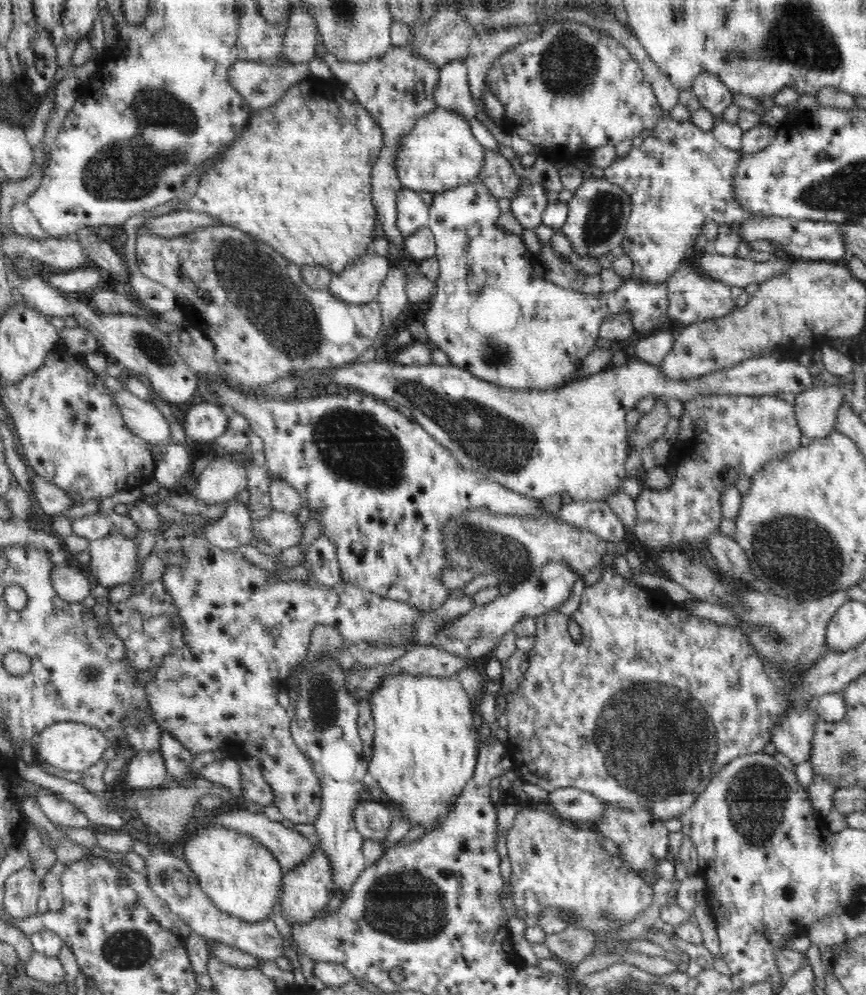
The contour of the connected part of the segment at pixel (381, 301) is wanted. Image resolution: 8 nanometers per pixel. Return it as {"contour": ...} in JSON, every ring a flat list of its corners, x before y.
{"contour":[[392,267,387,274,382,286,379,288,379,294,376,302,382,309,383,324,388,329,392,323,402,314,408,299,405,293,404,269,402,267]]}

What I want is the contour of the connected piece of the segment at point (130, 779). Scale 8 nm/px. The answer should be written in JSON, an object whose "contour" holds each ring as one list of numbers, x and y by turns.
{"contour":[[161,751,136,753,128,762,127,776,125,776,127,789,134,793,136,789,161,788,168,771]]}

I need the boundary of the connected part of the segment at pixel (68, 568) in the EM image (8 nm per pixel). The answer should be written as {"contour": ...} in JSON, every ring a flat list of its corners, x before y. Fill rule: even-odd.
{"contour":[[69,563,55,567,50,577,56,593,66,602,81,604,86,597,91,596,92,580,88,581,79,565]]}

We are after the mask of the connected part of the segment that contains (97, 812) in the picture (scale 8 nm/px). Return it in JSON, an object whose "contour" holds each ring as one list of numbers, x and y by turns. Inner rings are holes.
{"contour":[[18,758,16,763,17,772,22,779,33,781,72,802,82,814,88,816,91,824,110,827,112,831,118,830,125,824,125,818,121,818,116,811,109,811,108,805,90,793,81,783,50,775,35,761,29,765,22,758]]}

